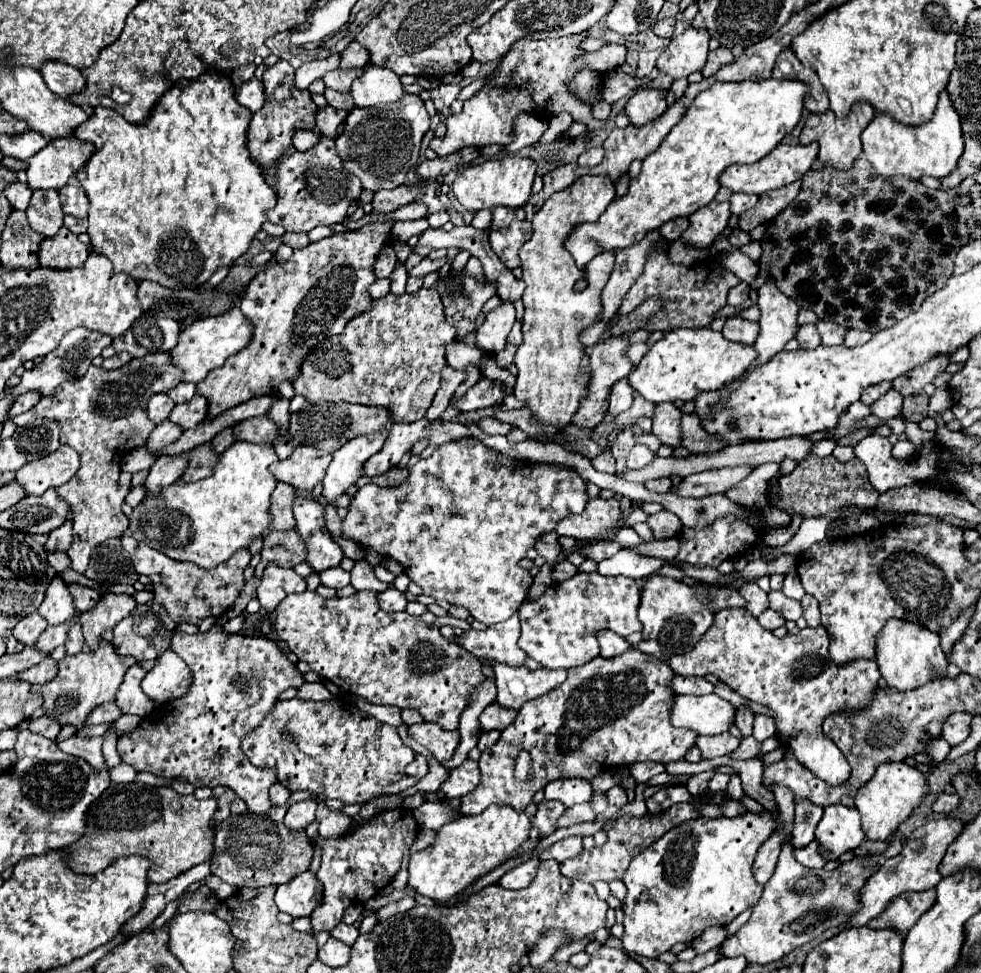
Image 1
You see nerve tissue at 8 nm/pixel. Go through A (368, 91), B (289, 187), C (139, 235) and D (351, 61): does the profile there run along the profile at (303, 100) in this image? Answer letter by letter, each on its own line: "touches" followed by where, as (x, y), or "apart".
A: apart
B: touches (282, 157)
C: touches (248, 148)
D: apart

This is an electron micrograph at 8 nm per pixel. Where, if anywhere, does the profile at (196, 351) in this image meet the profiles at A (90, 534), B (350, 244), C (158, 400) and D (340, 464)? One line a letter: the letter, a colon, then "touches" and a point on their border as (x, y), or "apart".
A: touches (177, 366)
B: touches (236, 352)
C: apart
D: apart

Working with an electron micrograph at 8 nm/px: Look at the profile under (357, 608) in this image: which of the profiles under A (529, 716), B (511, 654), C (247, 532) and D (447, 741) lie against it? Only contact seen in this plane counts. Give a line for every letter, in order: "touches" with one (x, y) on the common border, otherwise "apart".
A: apart
B: touches (468, 650)
C: apart
D: touches (440, 725)

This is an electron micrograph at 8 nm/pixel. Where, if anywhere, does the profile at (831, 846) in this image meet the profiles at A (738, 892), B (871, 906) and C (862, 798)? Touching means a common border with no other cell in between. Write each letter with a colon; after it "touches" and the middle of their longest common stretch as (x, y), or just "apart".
A: apart
B: apart
C: touches (860, 822)

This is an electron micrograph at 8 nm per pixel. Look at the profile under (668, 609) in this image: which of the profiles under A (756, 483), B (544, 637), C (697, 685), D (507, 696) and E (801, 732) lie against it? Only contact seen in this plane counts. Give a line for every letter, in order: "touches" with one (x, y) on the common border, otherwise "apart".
A: apart
B: touches (636, 613)
C: apart
D: apart
E: touches (696, 642)

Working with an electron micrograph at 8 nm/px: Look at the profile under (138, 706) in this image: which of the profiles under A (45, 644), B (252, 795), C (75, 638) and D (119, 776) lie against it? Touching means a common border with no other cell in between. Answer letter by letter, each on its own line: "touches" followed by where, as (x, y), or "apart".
A: apart
B: touches (150, 712)
C: apart
D: apart

